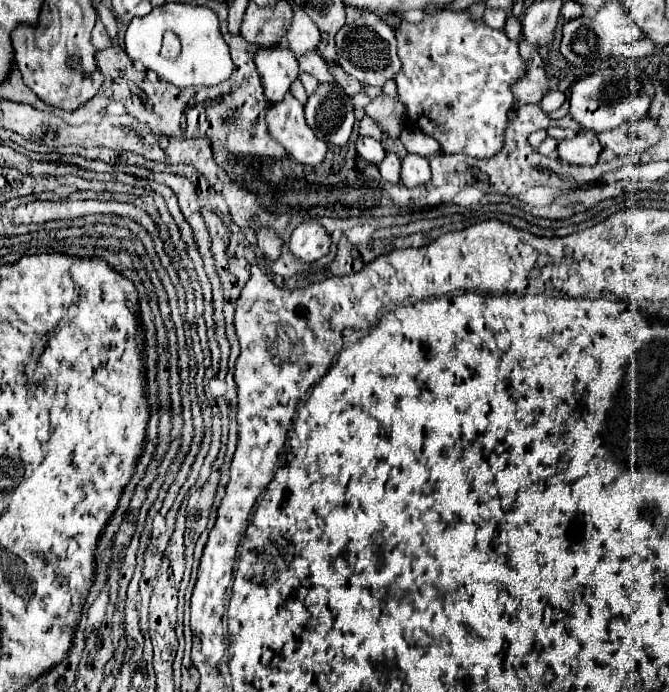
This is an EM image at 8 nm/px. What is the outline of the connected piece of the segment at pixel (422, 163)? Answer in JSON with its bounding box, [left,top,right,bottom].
[401,153,431,187]

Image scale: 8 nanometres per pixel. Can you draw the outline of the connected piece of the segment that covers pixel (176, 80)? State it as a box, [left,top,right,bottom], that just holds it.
[125,3,233,89]

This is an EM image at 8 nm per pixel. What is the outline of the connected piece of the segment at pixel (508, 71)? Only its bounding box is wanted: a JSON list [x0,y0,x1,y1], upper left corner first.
[395,9,525,159]

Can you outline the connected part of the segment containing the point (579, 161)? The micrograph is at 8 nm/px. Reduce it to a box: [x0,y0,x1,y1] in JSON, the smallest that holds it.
[557,133,603,165]

